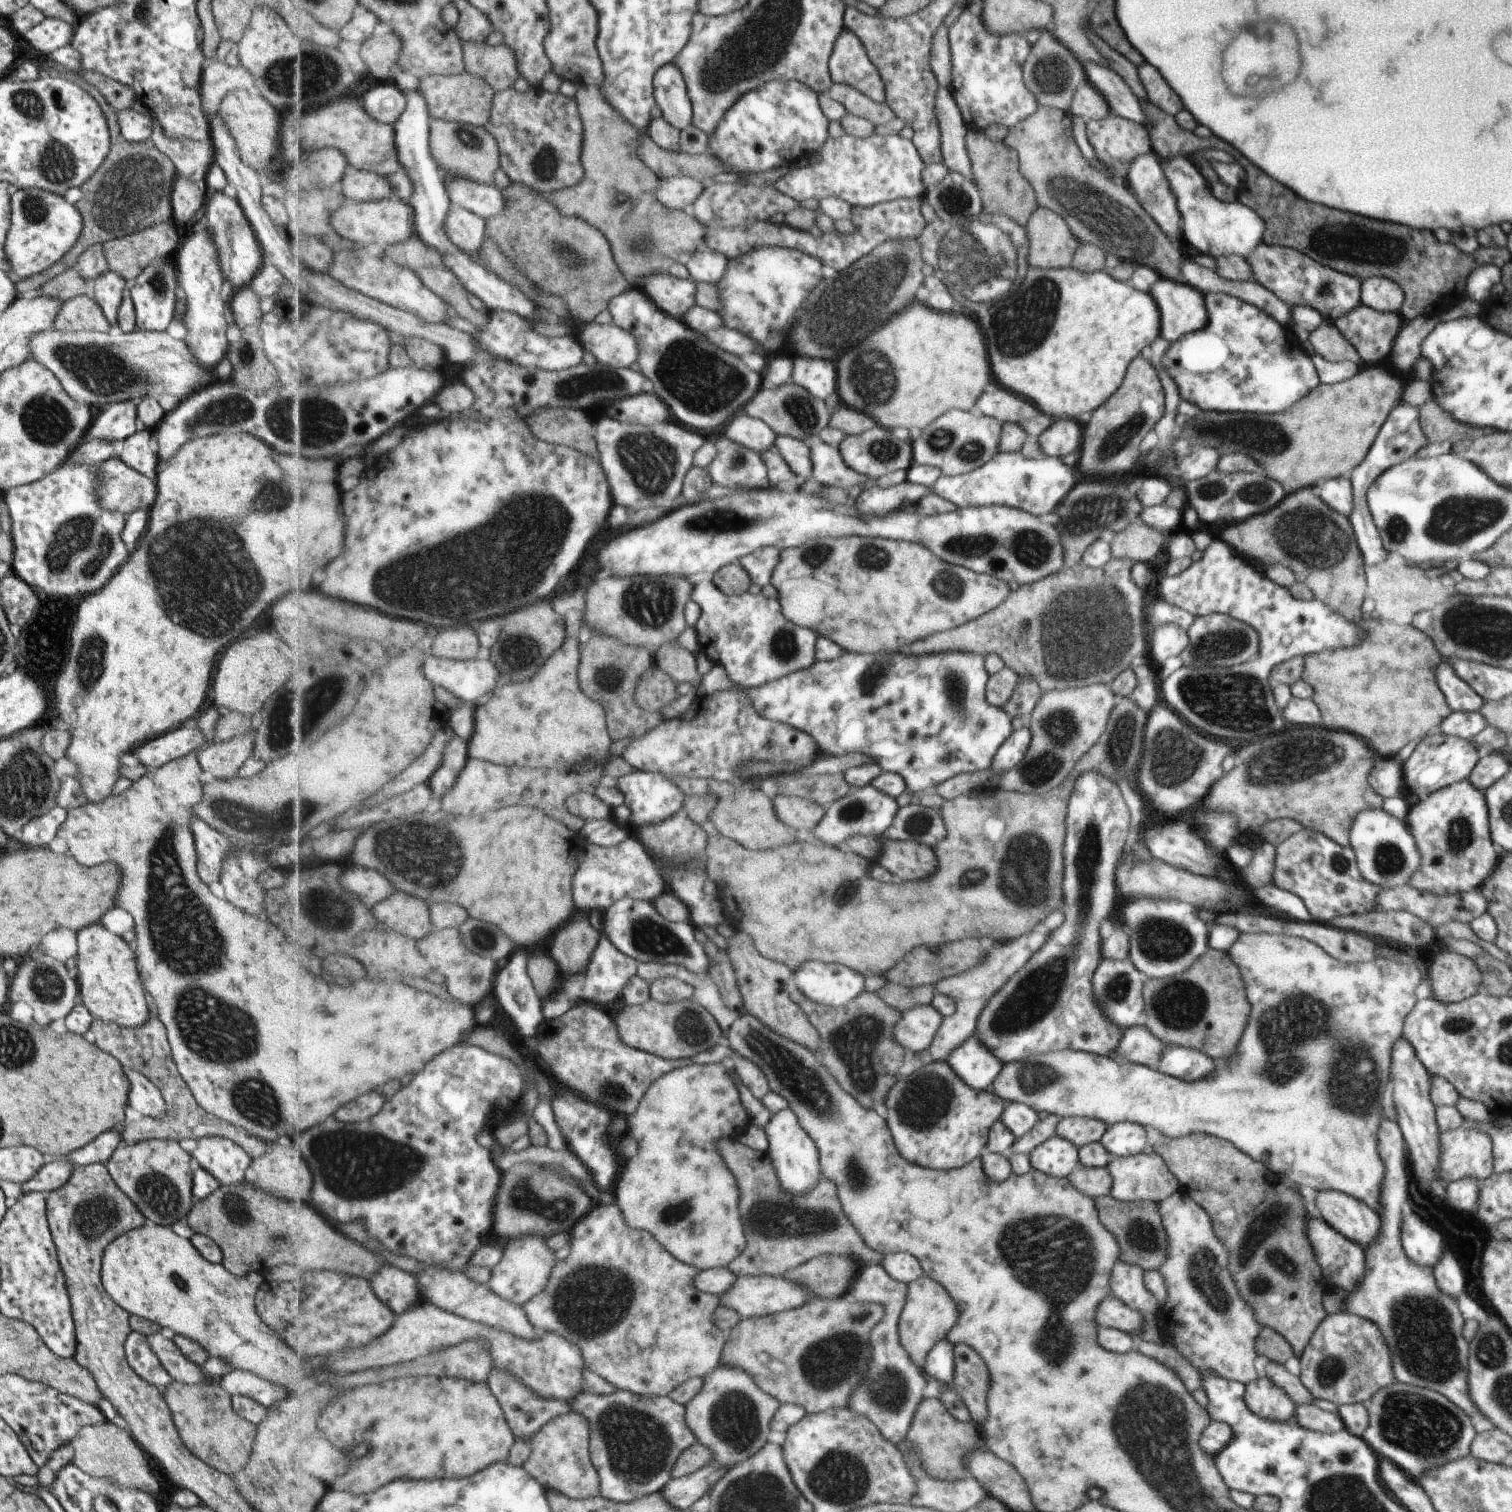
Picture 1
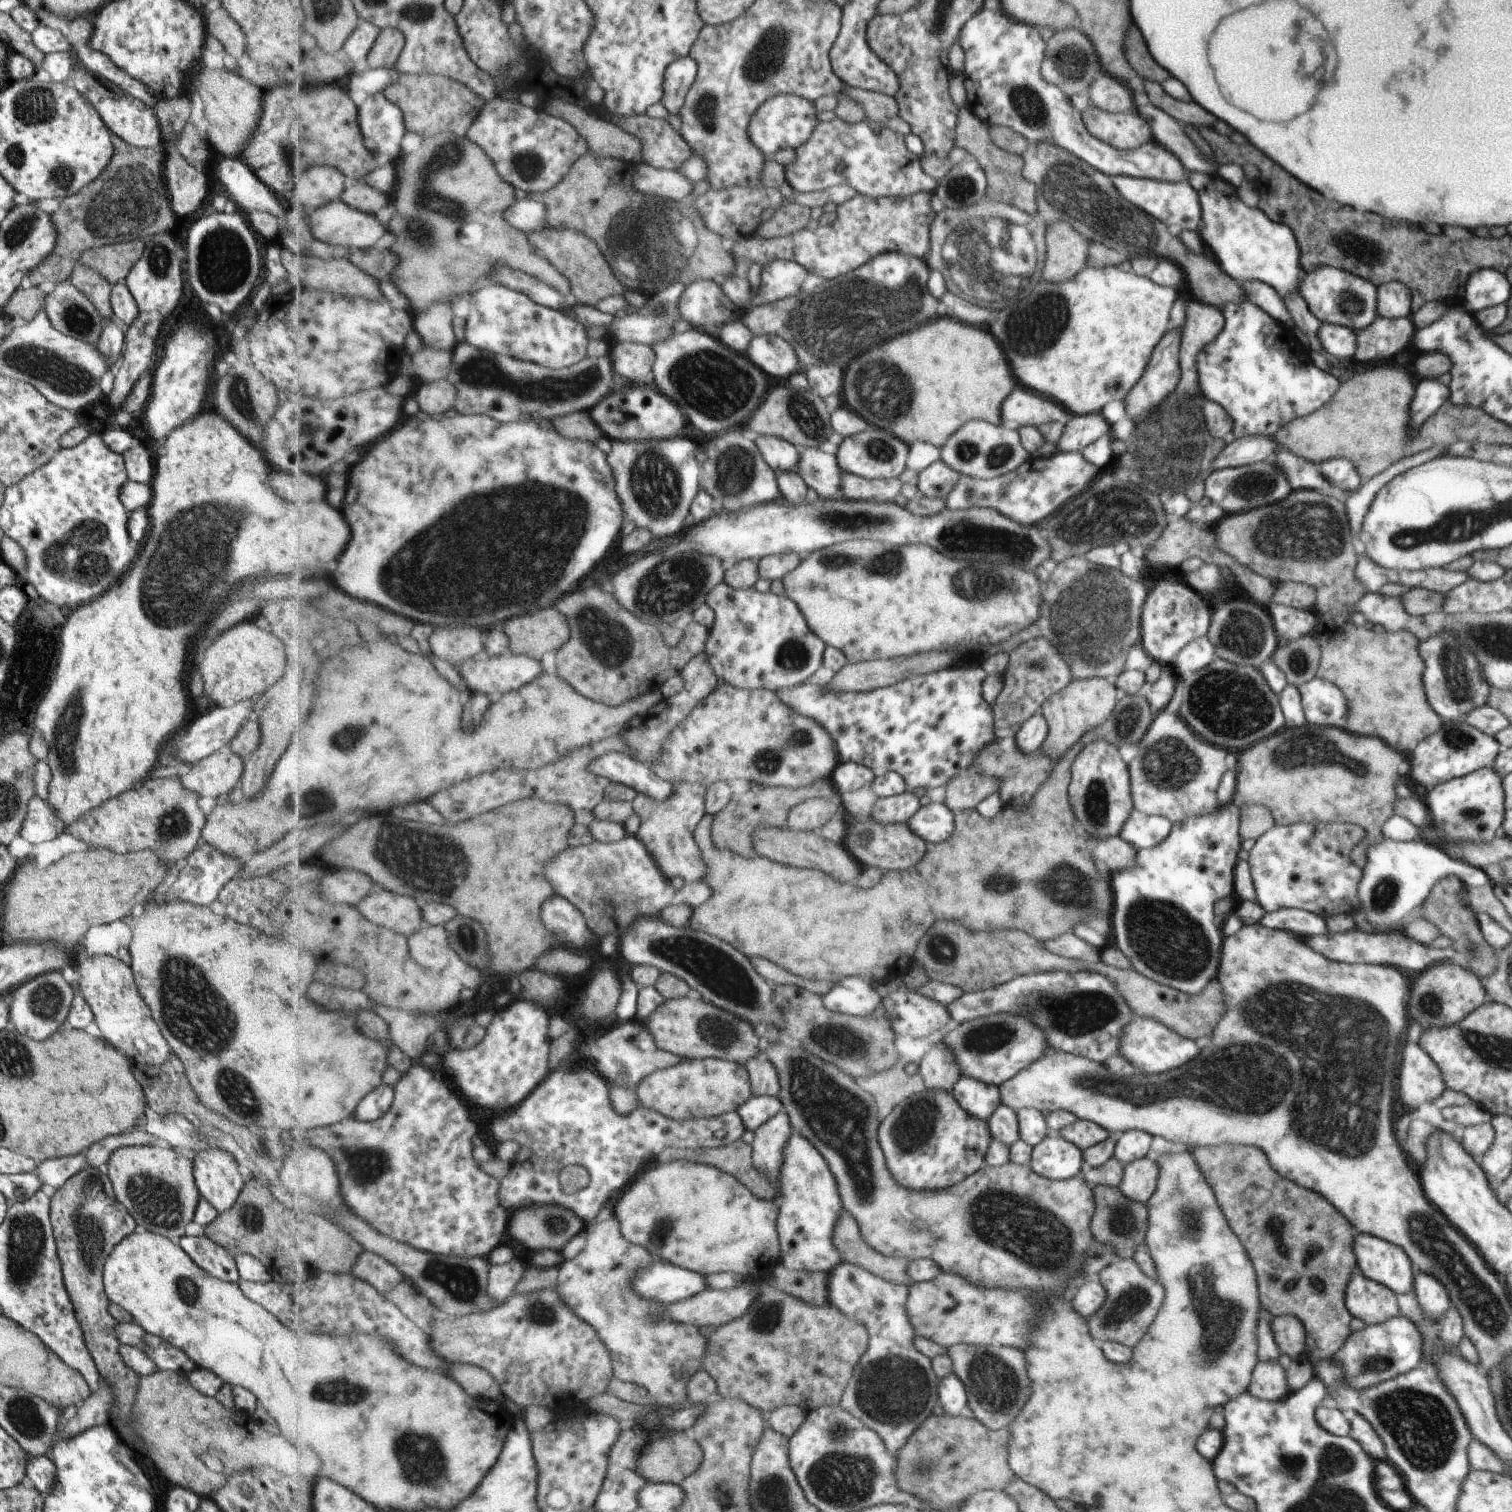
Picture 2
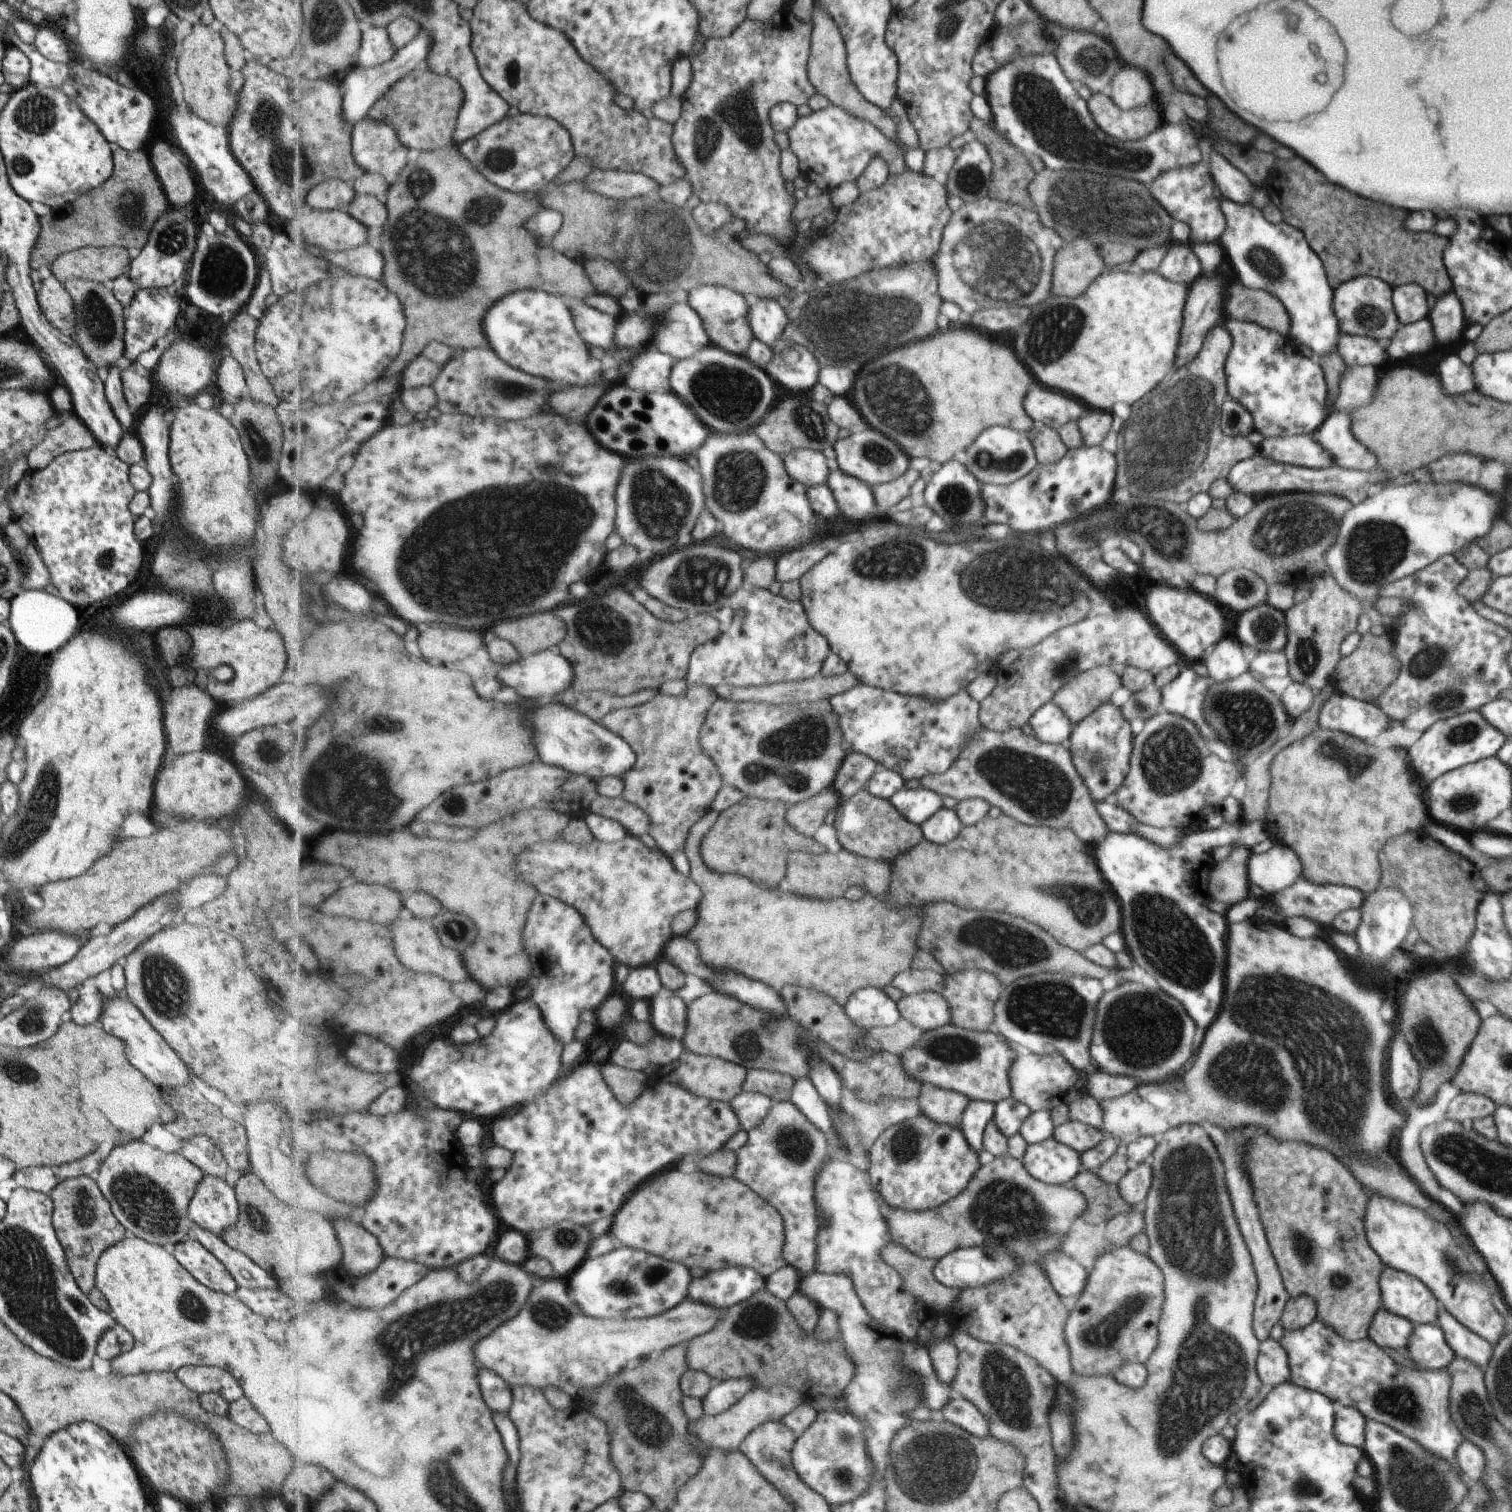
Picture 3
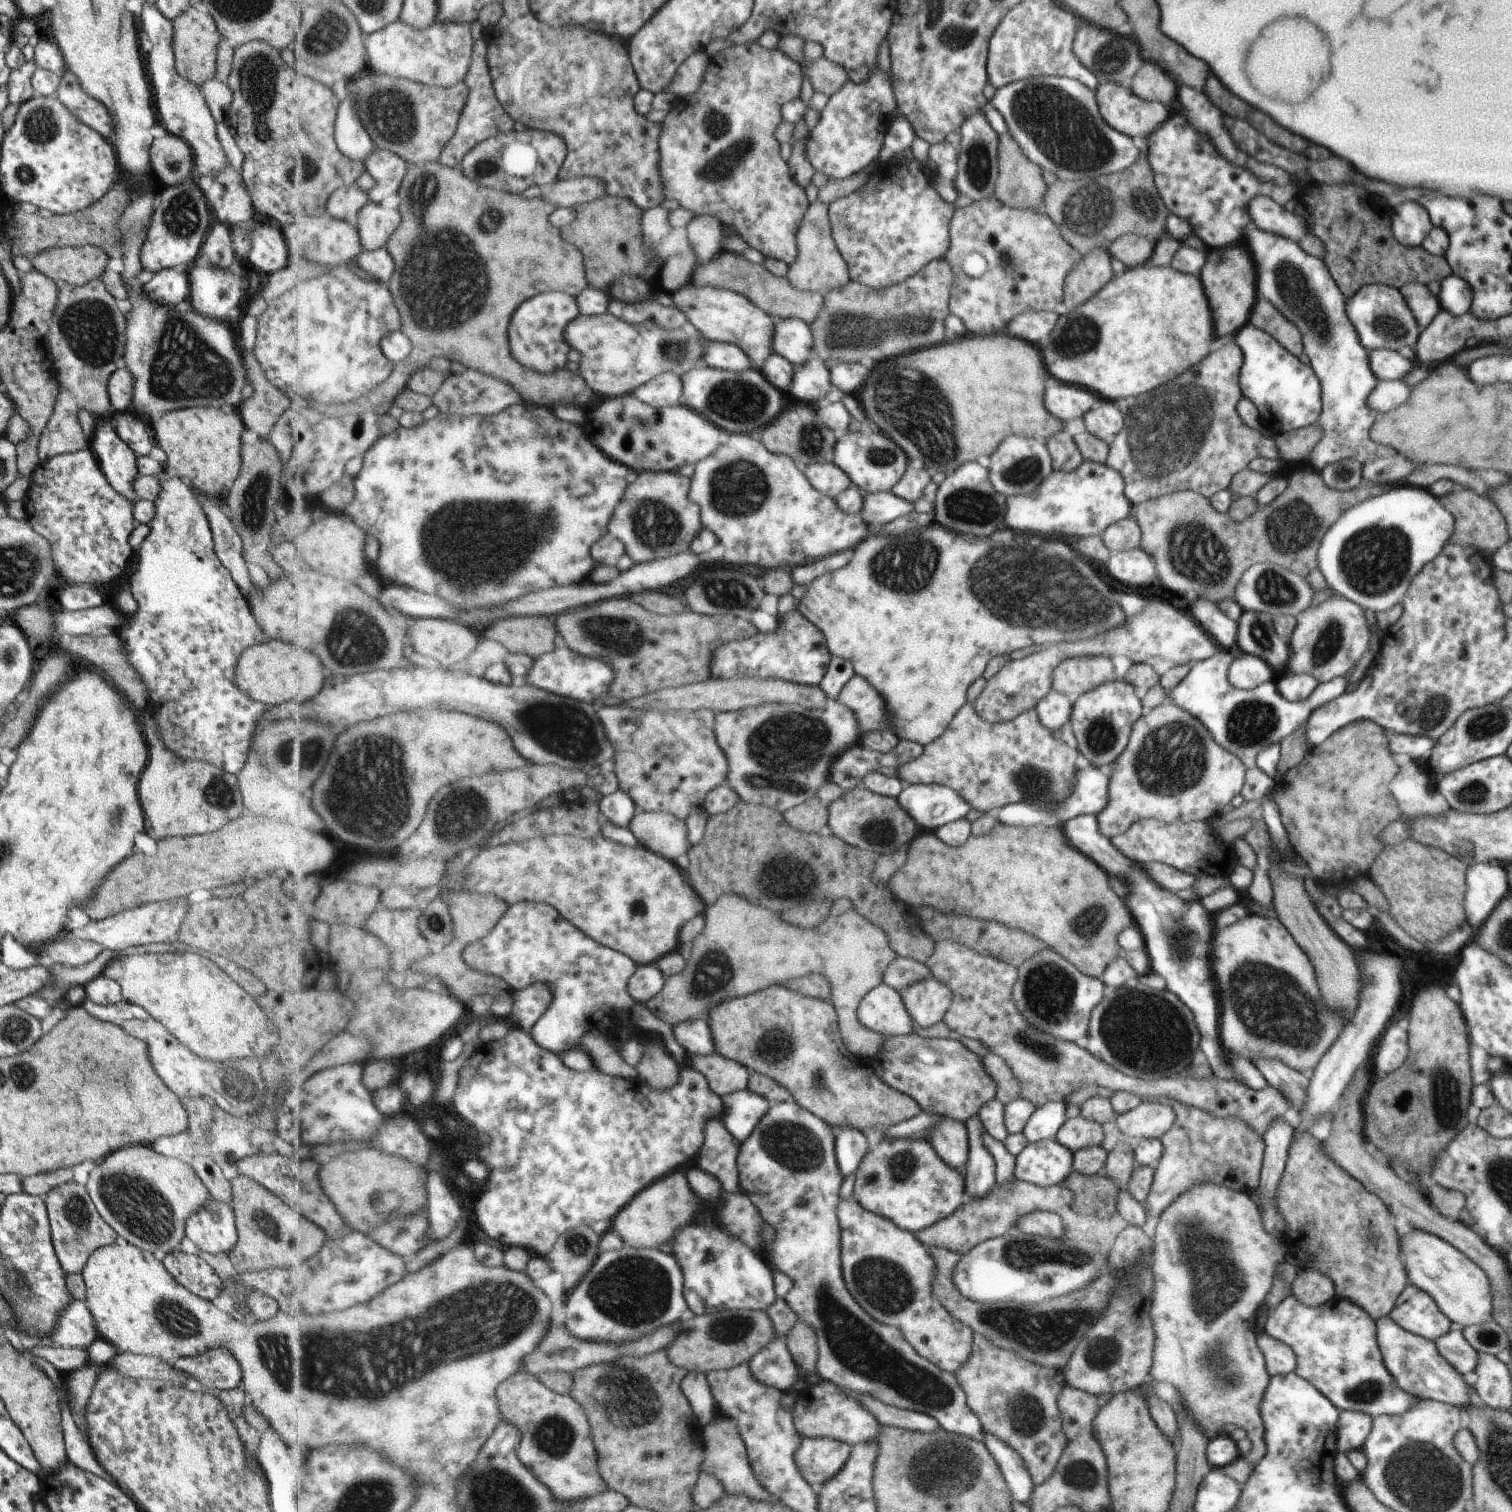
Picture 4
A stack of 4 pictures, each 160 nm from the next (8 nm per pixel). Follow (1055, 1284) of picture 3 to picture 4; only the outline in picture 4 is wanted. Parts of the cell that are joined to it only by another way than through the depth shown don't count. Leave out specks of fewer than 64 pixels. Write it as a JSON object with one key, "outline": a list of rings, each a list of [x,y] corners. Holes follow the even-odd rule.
{"outline":[[[1033,1211],[1017,1216],[1017,1220],[1013,1220],[1013,1227],[1023,1234],[1036,1237],[1061,1238],[1065,1234],[1059,1215],[1051,1211]]]}

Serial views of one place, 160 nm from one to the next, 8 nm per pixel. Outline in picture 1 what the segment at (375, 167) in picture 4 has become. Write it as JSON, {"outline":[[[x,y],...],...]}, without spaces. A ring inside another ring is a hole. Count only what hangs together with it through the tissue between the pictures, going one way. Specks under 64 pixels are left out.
{"outline":[[[392,81],[365,92],[361,102],[378,121],[392,125],[407,108],[406,94]]]}

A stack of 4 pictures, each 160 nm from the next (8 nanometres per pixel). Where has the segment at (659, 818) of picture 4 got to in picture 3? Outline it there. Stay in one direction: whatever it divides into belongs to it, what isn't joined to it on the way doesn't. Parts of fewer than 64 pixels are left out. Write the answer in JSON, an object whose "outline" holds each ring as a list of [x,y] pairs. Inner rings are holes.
{"outline":[[[599,797],[591,805],[591,812],[619,821],[629,834],[650,834],[652,831],[652,818],[639,805],[630,803],[623,797]]]}

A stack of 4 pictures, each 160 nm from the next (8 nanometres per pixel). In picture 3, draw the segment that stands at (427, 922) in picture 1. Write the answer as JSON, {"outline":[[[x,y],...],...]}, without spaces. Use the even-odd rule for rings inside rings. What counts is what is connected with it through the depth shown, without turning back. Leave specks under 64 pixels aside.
{"outline":[[[351,881],[314,910],[386,925],[395,922],[405,909],[404,896],[397,888]]]}

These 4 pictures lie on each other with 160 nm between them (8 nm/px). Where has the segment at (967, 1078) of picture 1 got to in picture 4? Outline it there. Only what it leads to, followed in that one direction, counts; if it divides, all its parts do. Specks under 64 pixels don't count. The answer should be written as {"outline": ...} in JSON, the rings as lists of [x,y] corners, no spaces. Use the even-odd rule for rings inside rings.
{"outline":[[[977,1114],[964,1122],[968,1142],[964,1187],[970,1199],[982,1197],[995,1185],[994,1162],[982,1143],[982,1124]]]}

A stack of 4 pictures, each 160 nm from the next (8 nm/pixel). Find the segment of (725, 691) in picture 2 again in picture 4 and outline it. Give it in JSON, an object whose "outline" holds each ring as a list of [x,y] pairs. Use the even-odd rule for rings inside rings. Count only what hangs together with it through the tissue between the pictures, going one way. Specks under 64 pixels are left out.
{"outline":[[[828,701],[820,709],[771,703],[740,711],[716,712],[715,730],[717,742],[725,751],[730,766],[727,784],[739,793],[741,800],[769,805],[769,808],[785,814],[789,809],[797,808],[797,805],[815,797],[817,790],[831,780],[835,760],[858,743],[860,721],[848,706],[833,701]]]}

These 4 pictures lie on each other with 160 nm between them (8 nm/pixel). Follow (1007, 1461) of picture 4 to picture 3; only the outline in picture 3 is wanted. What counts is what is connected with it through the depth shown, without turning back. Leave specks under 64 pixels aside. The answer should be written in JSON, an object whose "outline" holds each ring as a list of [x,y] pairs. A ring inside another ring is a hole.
{"outline":[[[953,1395],[940,1417],[978,1437],[992,1437],[987,1431],[986,1419],[966,1398]]]}

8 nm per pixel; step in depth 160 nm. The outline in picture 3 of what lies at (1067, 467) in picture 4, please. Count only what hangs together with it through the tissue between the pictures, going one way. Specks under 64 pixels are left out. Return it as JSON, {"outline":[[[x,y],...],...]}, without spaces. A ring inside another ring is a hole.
{"outline":[[[1035,423],[1035,426],[1025,434],[1035,450],[1039,464],[1054,463],[1066,453],[1066,446],[1061,442],[1057,431],[1050,426]]]}

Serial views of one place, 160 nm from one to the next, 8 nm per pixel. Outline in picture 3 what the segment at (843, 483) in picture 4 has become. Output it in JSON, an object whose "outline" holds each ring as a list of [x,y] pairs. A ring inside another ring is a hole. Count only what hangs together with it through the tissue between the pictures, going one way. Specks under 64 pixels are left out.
{"outline":[[[797,449],[789,451],[783,458],[785,468],[796,481],[809,487],[826,484],[831,468],[821,452]]]}

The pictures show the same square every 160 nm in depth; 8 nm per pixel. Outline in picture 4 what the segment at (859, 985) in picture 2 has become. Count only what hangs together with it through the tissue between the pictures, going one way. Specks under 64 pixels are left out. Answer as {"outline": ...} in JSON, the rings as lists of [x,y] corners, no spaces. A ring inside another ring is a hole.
{"outline":[[[881,983],[860,1004],[861,1022],[887,1038],[913,1033],[915,1025],[905,1006],[901,992]]]}

